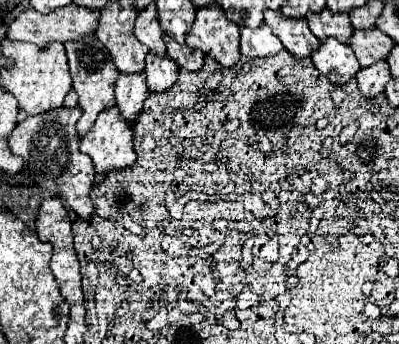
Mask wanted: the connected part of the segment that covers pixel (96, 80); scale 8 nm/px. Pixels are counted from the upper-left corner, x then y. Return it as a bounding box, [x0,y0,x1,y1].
[65,35,119,137]

